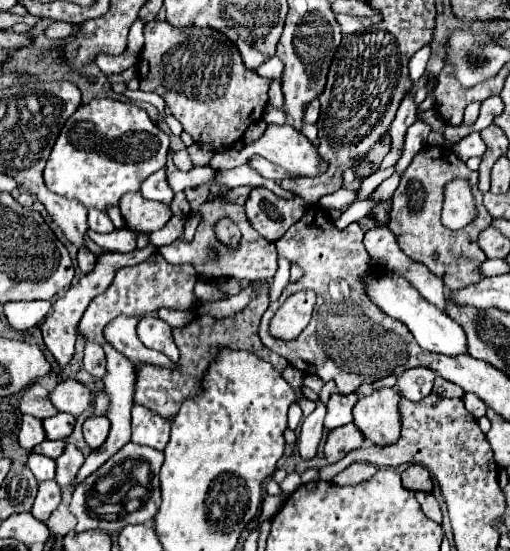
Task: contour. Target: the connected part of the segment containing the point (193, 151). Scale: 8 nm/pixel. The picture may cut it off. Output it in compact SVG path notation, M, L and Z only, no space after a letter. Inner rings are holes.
M198 143L186 147L186 151L188 151L190 159L192 159L192 165L206 165L212 159L212 155L214 155L210 145L200 145L198 147Z

